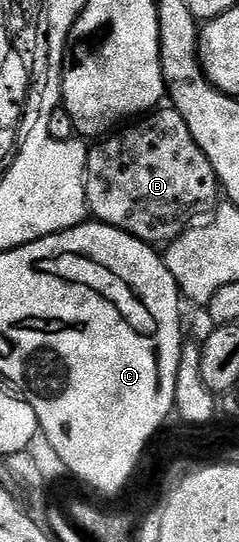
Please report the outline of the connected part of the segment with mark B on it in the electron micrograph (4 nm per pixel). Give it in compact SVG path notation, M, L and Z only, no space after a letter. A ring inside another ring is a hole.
M173 108L155 109L89 147L86 156L89 213L105 226L115 226L142 242L175 242L182 235L183 224L213 214L219 201L216 172L208 164L208 156L200 152L200 144L192 140L184 116Z

